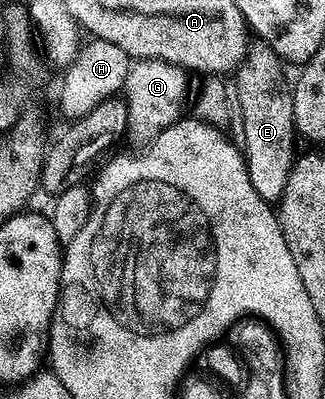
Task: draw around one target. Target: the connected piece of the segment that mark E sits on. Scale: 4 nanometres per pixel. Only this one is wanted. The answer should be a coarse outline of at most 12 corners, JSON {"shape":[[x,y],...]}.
{"shape":[[259,48],[236,71],[246,170],[278,203],[294,166],[294,94]]}

